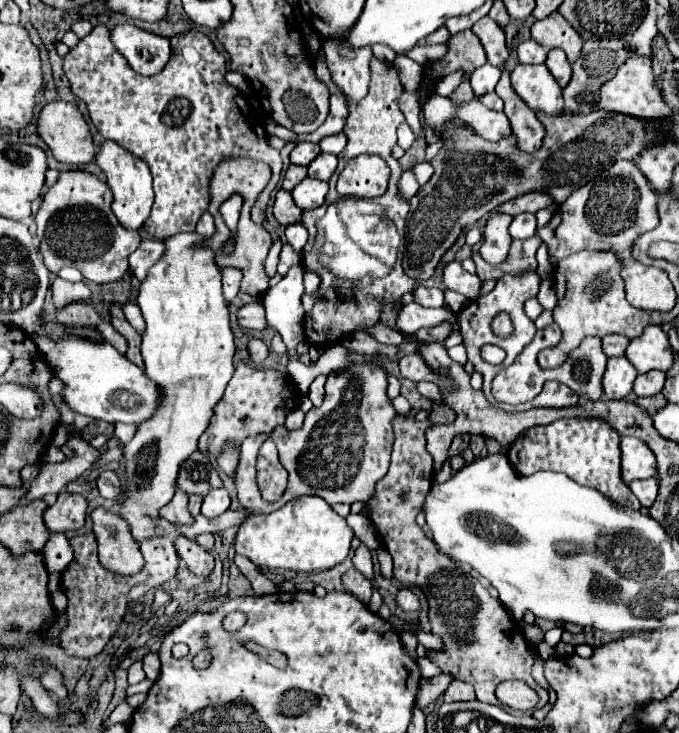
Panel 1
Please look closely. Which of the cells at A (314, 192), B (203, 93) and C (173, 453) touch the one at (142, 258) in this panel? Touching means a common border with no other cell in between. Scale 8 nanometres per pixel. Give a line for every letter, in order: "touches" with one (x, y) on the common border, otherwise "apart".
A: apart
B: touches (157, 238)
C: touches (154, 264)

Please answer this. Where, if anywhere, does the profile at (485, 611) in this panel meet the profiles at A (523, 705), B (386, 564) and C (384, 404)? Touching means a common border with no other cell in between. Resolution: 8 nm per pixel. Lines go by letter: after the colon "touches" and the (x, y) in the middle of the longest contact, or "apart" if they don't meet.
A: touches (522, 681)
B: touches (392, 558)
C: touches (390, 460)

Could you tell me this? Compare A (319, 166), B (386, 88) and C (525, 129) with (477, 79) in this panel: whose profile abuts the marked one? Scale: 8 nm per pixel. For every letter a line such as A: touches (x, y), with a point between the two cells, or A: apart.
A: apart
B: apart
C: touches (499, 78)

